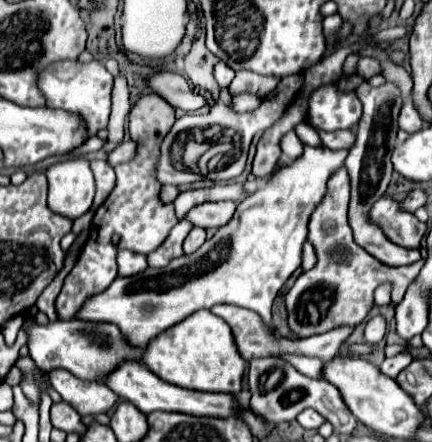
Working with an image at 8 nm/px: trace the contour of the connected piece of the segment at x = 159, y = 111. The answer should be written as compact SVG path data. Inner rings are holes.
M147 93L133 105L129 113L129 135L139 145L137 157L133 157L129 163L115 165L117 185L111 191L111 195L105 199L105 203L95 211L89 229L89 239L81 247L75 267L65 277L63 289L55 301L59 319L73 319L77 311L83 307L85 299L109 287L109 283L117 277L117 251L129 249L135 253L149 255L167 239L171 227L179 221L173 205L163 205L159 201L161 183L153 179L153 167L159 157L161 139L169 133L173 123L175 123L175 109L169 103L165 103L165 99L161 99L157 93ZM115 233L119 235L117 245L111 243Z

